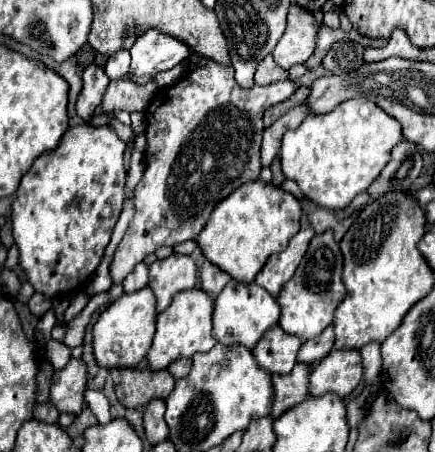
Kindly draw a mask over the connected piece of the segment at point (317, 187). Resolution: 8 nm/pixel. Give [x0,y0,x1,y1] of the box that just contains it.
[281,97,403,209]

